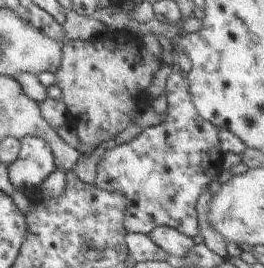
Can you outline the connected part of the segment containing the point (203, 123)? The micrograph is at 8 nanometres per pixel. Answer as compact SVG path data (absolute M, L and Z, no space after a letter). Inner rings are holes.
M177 68L169 70L165 87L167 95L167 118L157 126L150 126L132 140L105 146L100 152L101 160L96 166L95 181L92 183L102 191L118 191L127 200L124 227L129 233L148 235L154 228L171 227L194 238L200 233L195 205L203 190L218 180L223 169L223 152L220 149L219 129L205 120L195 108L185 74Z

